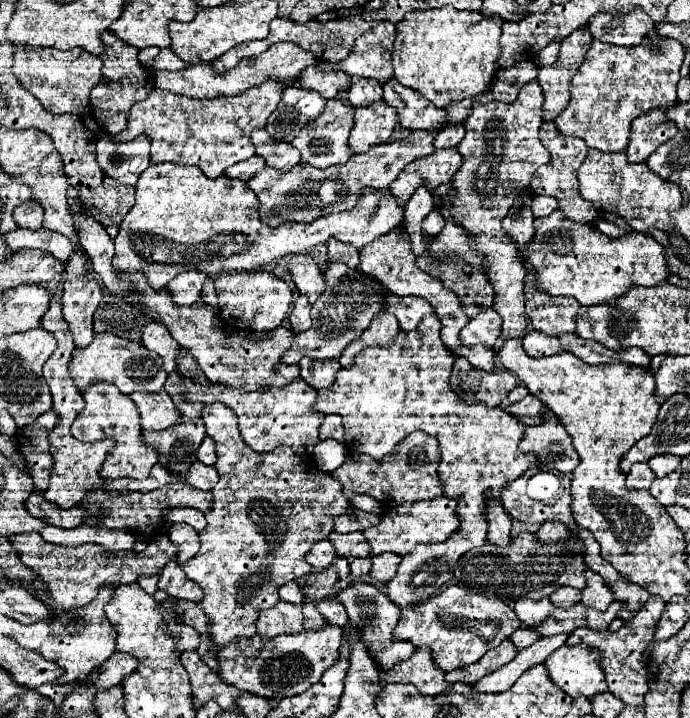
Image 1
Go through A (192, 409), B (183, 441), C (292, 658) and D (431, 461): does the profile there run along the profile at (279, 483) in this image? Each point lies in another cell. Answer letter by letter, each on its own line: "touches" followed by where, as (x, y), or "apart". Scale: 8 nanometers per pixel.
A: touches (201, 412)
B: touches (204, 425)
C: touches (234, 643)
D: touches (340, 485)

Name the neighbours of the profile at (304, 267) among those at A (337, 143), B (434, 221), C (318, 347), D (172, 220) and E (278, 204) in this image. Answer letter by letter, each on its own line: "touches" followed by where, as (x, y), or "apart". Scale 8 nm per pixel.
A: apart
B: apart
C: touches (325, 287)
D: touches (297, 254)
E: apart

